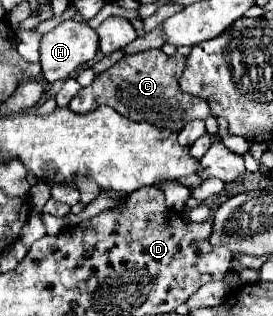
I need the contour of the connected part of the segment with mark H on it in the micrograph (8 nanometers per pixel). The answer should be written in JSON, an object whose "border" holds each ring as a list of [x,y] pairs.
{"border":[[[68,19],[68,21],[60,23],[56,29],[42,35],[42,41],[40,41],[42,75],[44,75],[44,79],[48,83],[54,83],[58,79],[68,79],[80,65],[92,61],[96,51],[98,51],[98,35],[96,35],[96,31],[86,21]]]}

